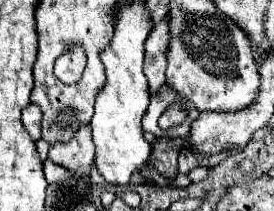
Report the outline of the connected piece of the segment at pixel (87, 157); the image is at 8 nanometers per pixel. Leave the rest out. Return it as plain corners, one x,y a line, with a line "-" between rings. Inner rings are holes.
81,125
79,133
67,145
55,145
49,149
49,159
69,171
91,175
91,163
95,157
95,145
91,141
89,125

